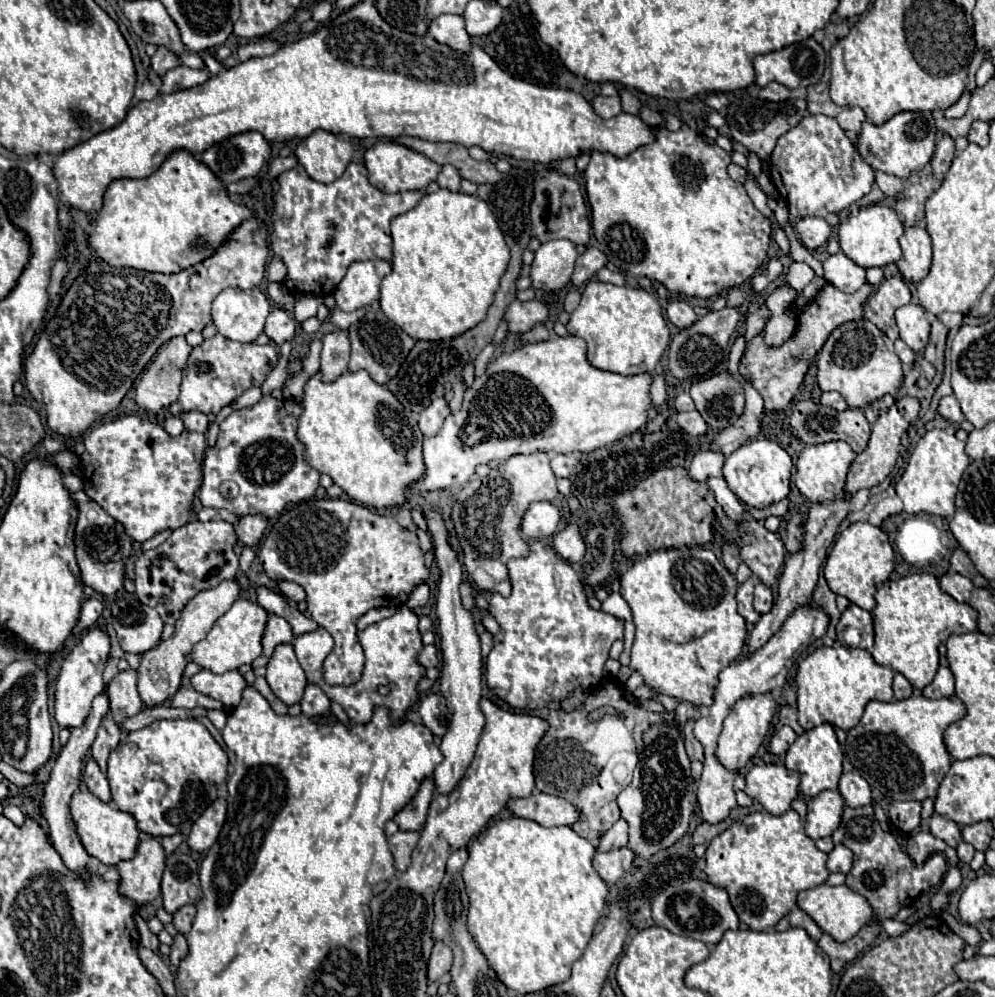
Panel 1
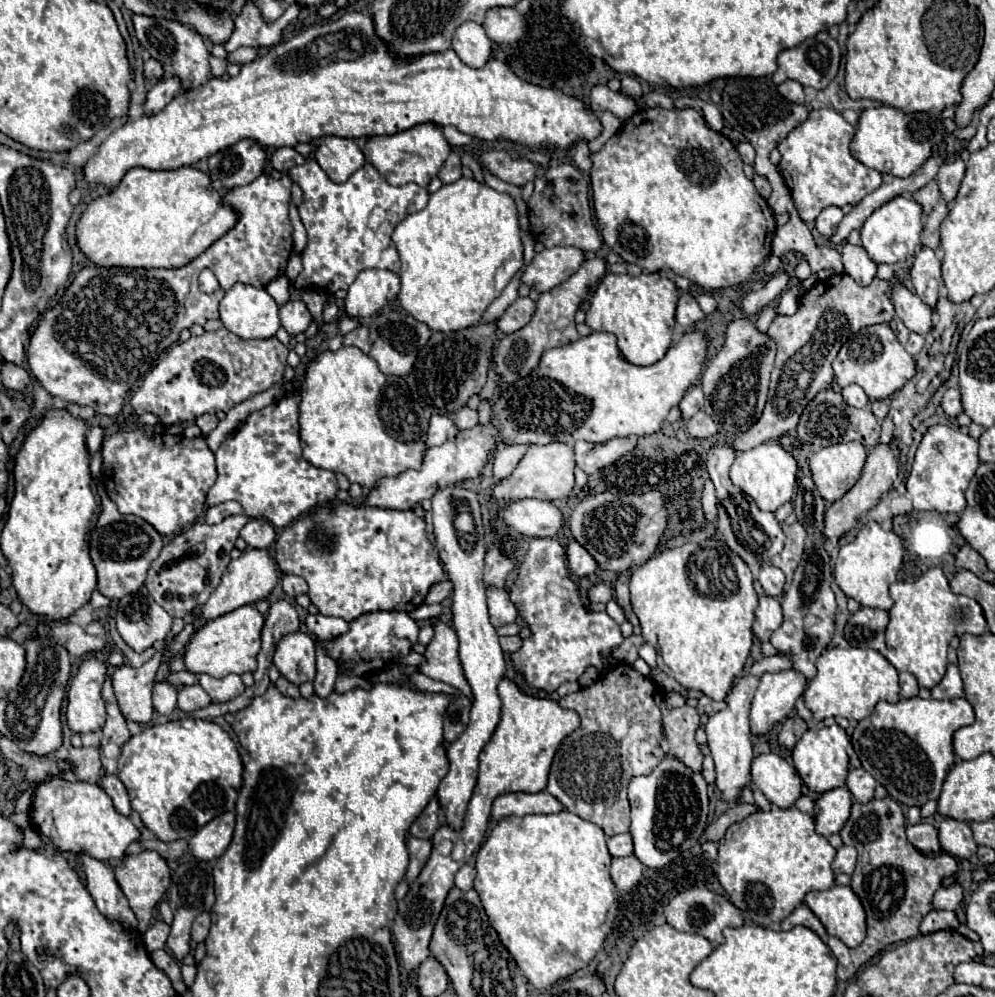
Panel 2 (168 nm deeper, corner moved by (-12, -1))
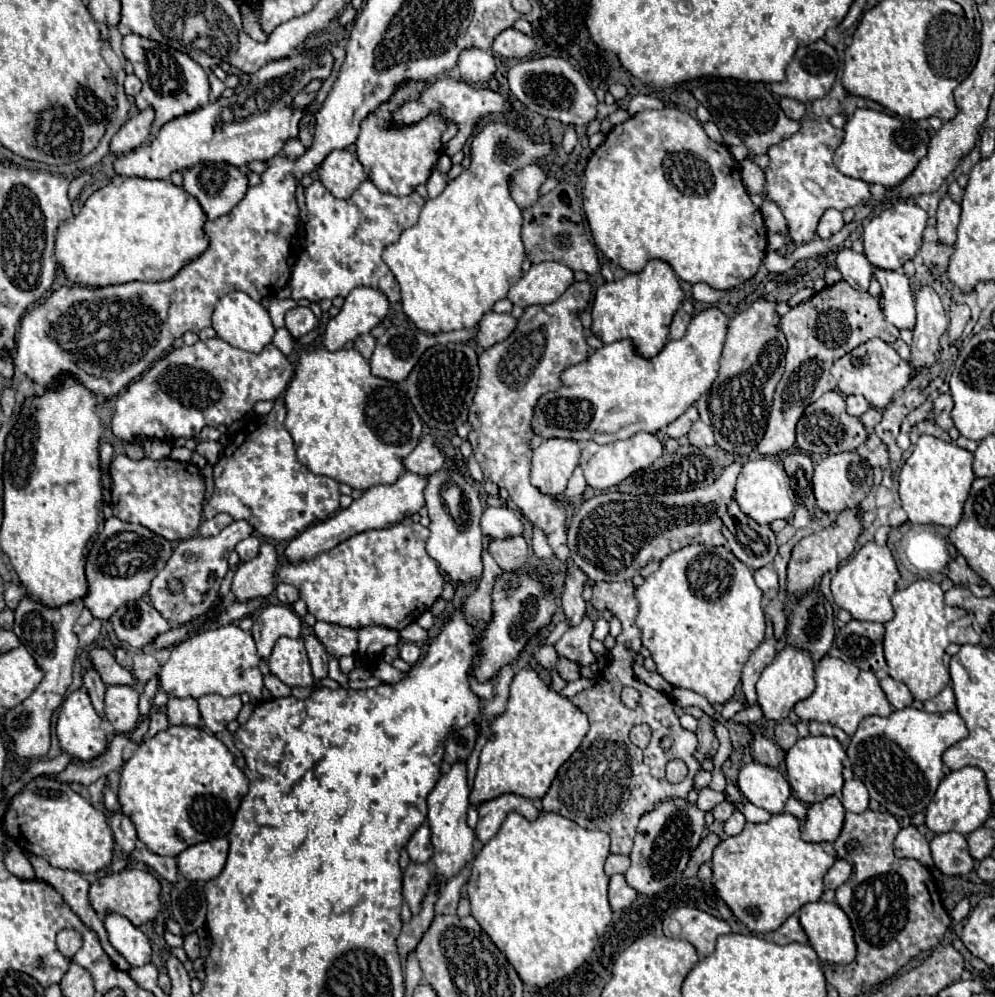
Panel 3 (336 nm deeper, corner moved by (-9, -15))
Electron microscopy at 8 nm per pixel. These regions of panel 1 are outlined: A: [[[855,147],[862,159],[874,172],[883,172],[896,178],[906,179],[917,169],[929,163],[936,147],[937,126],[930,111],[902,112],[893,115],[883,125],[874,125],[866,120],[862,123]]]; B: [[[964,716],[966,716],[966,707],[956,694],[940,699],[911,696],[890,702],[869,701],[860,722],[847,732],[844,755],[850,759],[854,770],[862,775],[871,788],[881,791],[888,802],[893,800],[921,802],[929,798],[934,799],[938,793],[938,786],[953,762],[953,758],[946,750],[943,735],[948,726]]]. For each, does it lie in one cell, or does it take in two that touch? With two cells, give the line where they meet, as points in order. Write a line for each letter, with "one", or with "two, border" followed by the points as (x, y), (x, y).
A: one
B: one

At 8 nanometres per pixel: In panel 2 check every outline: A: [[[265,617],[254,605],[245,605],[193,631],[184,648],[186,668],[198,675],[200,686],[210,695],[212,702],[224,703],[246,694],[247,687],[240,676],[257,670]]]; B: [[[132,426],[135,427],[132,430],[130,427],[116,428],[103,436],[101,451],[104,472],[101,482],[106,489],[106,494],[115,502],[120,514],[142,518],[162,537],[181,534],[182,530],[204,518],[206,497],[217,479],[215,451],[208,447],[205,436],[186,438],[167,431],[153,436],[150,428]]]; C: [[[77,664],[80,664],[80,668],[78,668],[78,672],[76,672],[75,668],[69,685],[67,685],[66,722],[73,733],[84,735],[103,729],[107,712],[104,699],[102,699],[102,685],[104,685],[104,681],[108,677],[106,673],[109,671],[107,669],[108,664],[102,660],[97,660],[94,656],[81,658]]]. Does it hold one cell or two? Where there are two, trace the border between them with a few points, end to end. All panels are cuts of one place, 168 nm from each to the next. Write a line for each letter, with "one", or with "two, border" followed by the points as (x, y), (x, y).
A: two, border (240, 675), (227, 673), (222, 677), (214, 677), (208, 673), (201, 673), (198, 676)
B: one
C: one

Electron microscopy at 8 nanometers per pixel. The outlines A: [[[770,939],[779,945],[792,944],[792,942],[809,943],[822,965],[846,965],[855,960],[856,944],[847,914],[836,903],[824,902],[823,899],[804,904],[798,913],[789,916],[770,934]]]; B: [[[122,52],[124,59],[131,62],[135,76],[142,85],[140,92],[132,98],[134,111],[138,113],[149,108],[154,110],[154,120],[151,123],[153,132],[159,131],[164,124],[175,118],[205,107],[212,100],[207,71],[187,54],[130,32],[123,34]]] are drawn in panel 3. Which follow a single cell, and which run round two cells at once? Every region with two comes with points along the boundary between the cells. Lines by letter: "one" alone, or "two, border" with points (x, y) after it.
A: two, border (798, 913), (800, 925), (808, 942)
B: one

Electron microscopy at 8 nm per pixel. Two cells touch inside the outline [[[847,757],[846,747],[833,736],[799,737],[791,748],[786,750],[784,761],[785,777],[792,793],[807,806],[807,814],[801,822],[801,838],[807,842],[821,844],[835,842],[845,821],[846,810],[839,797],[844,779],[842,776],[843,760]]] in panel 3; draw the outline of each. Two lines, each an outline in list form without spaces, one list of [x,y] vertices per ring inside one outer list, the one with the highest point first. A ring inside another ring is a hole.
[[[833,736],[799,737],[791,748],[786,750],[784,761],[786,765],[785,777],[790,784],[792,793],[806,806],[825,800],[827,796],[840,795],[844,779],[842,776],[843,760],[847,757],[846,747]]]
[[[838,795],[807,806],[807,814],[801,822],[801,838],[821,844],[835,842],[845,821],[846,810]]]

